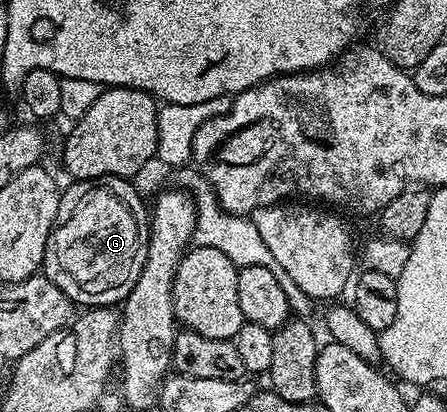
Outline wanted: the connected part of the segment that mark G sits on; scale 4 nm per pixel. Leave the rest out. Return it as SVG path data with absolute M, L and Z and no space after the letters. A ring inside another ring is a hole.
M92 177L89 181L74 180L73 185L64 186L61 198L59 199L59 211L49 235L49 248L45 250L46 262L53 261L54 273L51 273L51 279L63 295L67 295L73 300L74 306L77 307L117 307L126 301L132 288L135 287L136 280L143 271L144 263L148 259L148 241L150 228L150 210L141 202L141 197L137 194L137 189L133 186L132 180L124 177Z

